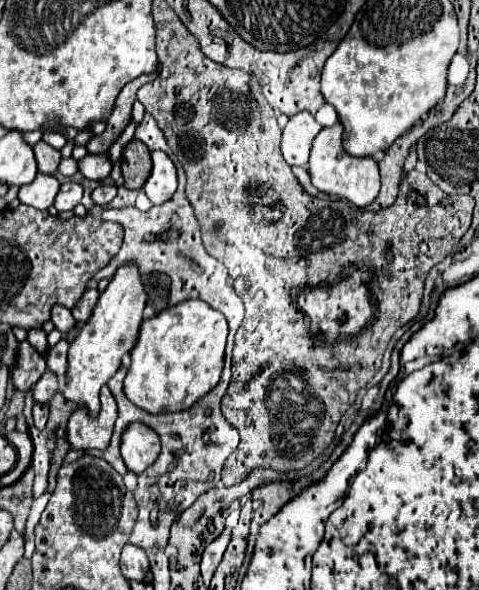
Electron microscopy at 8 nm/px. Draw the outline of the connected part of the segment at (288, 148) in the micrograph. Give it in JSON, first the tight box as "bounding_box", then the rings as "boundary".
{"bounding_box":[281,112,323,168],"boundary":[[[299,112],[289,118],[281,138],[281,152],[289,166],[307,168],[311,142],[319,134],[321,128],[323,126],[309,112]]]}

